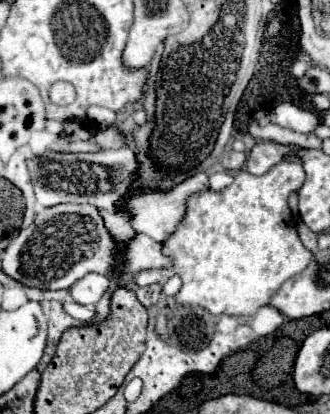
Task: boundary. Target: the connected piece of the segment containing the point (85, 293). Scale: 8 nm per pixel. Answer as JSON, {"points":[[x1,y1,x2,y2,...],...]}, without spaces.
{"points":[[87,274,85,278,77,280,71,288,69,294,77,304,97,304,99,298,103,296,103,292,109,286,109,278,101,276,101,274]]}

